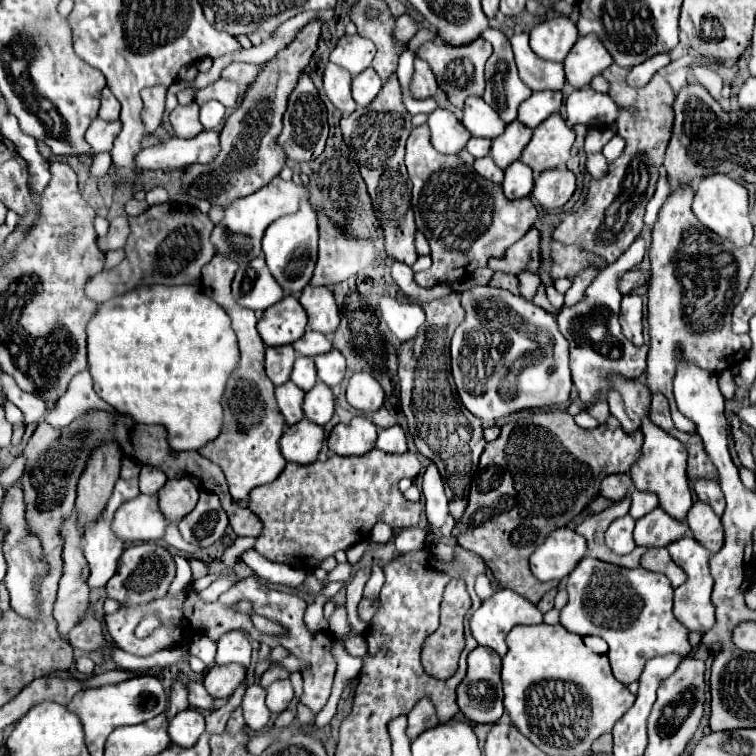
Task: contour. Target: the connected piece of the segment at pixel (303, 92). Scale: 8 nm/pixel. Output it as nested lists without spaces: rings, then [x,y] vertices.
[[[301,73],[297,87],[289,95],[287,111],[283,115],[283,131],[279,135],[279,145],[285,147],[287,157],[293,161],[299,161],[299,163],[301,161],[313,161],[323,153],[327,133],[329,133],[329,125],[327,125],[325,105],[321,101],[321,97],[317,95],[317,89],[315,89],[313,81],[309,79],[309,75]]]

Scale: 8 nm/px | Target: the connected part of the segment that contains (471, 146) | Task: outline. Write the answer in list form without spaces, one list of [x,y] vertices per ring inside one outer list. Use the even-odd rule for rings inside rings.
[[[471,137],[469,143],[467,143],[467,151],[473,155],[473,157],[485,157],[489,155],[489,149],[491,149],[491,139],[479,139],[479,137]]]

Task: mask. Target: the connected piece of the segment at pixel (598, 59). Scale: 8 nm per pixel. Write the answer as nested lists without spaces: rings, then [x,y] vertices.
[[[589,33],[585,37],[579,37],[573,49],[569,51],[565,65],[567,81],[579,89],[591,83],[595,75],[599,75],[603,69],[607,69],[613,63],[613,57],[607,53],[605,45],[595,33]]]

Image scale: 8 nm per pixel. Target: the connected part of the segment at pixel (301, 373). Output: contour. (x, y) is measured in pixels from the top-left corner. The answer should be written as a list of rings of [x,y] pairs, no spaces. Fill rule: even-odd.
[[[305,355],[297,357],[297,361],[293,365],[291,381],[297,387],[301,387],[303,391],[309,391],[317,383],[317,371],[315,371],[315,363],[311,357],[305,357]]]

